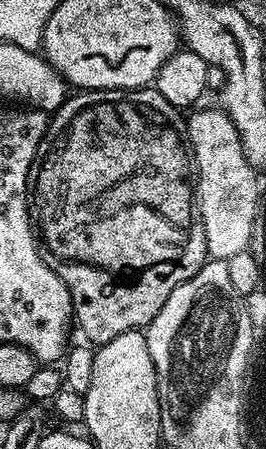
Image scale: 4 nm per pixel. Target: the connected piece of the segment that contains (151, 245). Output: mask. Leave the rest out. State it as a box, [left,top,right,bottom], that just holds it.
[37,88,207,344]

